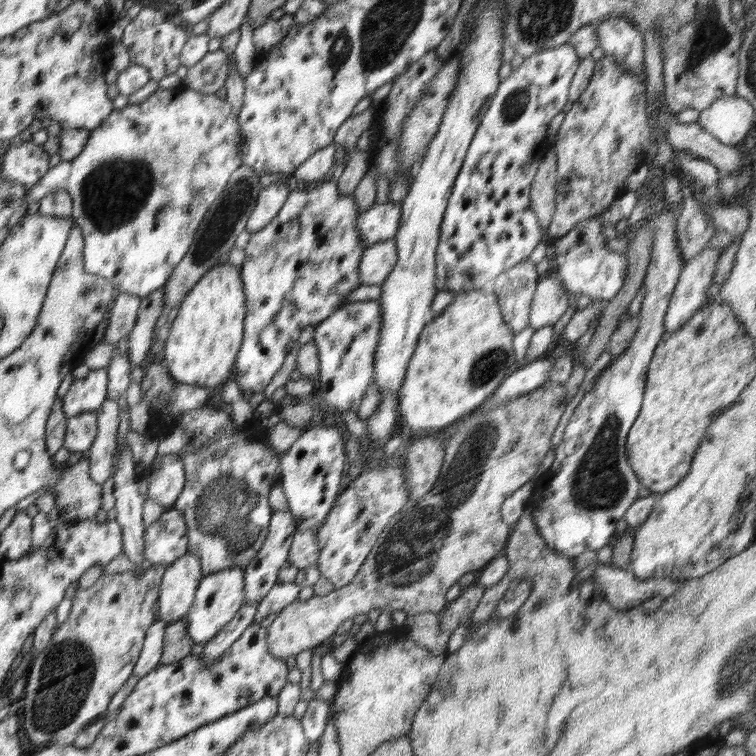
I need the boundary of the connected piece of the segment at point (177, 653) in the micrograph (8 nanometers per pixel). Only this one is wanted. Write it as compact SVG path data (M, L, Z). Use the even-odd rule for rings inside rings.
M183 619L169 623L165 628L163 652L159 664L178 663L186 656L191 655L194 645Z

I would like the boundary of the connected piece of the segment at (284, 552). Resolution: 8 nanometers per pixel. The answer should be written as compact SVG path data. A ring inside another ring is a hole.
M273 512L272 520L269 524L269 534L262 548L248 566L244 568L244 596L245 603L258 603L272 589L274 584L278 583L277 577L280 568L288 562L288 551L292 545L296 526L295 519L290 512Z

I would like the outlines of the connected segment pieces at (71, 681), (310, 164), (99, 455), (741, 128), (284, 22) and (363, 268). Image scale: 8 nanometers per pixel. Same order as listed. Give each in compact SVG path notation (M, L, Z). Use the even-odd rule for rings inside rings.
M157 565L146 570L140 578L138 578L138 576L134 576L132 571L120 572L120 574L114 574L113 576L102 575L98 578L98 580L96 580L96 583L93 586L74 594L72 598L72 608L68 619L56 629L55 634L52 635L51 643L48 644L47 650L42 652L40 656L33 658L32 662L30 662L30 666L32 666L32 668L30 668L30 674L28 674L28 682L25 685L24 695L20 700L20 707L22 708L22 706L24 706L24 708L22 708L22 716L24 716L23 725L25 728L27 744L44 744L44 742L46 742L46 744L72 744L79 732L82 732L82 730L88 728L99 718L103 718L105 716L105 710L107 709L112 696L120 690L120 687L131 676L133 676L133 668L136 662L138 662L146 633L152 626L152 623L156 620L154 614L158 612L158 594L160 593L161 581L165 571L165 565Z
M334 142L317 150L294 172L292 175L293 183L307 182L308 184L313 185L321 181L329 170L334 167L334 152Z
M107 398L95 413L97 414L97 435L86 454L89 460L90 480L102 485L113 476L112 467L117 454L116 434L120 408L116 400Z
M728 96L700 112L696 123L724 144L735 145L748 134L753 125L753 115L748 100Z
M292 14L283 15L277 20L269 19L254 29L254 46L256 46L256 54L266 54L280 44L286 33L295 28L295 20Z
M393 238L377 242L366 247L361 254L358 267L359 279L362 285L382 284L388 273L396 264L396 243Z

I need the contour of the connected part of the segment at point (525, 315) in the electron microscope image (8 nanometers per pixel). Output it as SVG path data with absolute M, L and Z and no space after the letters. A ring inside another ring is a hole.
M526 259L499 274L490 286L490 290L497 296L503 319L515 333L529 325L531 302L540 277L535 262Z

